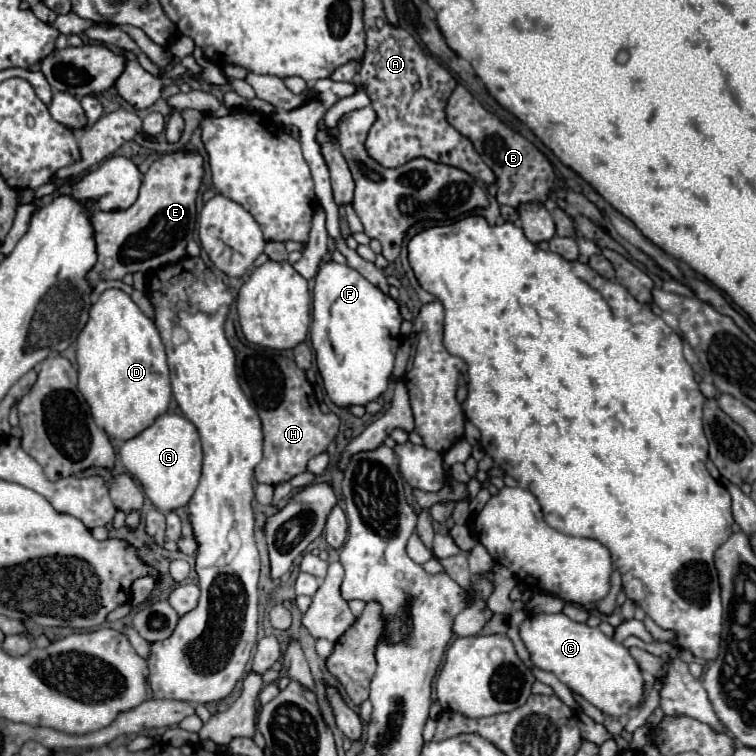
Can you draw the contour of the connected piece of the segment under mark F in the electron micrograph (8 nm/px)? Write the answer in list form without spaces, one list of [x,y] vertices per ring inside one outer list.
[[[328,261],[320,267],[316,275],[312,305],[314,309],[312,309],[310,339],[316,353],[316,365],[330,401],[346,409],[352,405],[366,405],[370,401],[376,401],[388,389],[394,367],[394,355],[400,345],[402,315],[398,311],[396,301],[384,295],[378,287],[374,287],[370,281],[366,281],[358,271],[350,269],[348,265]]]

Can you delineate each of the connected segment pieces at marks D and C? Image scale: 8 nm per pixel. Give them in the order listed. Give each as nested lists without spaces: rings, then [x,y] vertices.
[[[108,289],[100,295],[100,299],[90,309],[90,319],[78,335],[76,341],[76,366],[78,366],[77,389],[84,395],[90,405],[90,413],[100,429],[104,429],[110,437],[128,441],[150,427],[160,415],[168,411],[172,399],[170,387],[170,371],[166,363],[166,351],[160,339],[160,333],[152,319],[142,315],[138,305],[120,289]]]
[[[530,613],[518,627],[518,633],[536,667],[554,673],[576,695],[590,701],[604,715],[620,717],[644,701],[644,677],[630,651],[606,637],[598,627],[576,623],[564,613]]]

